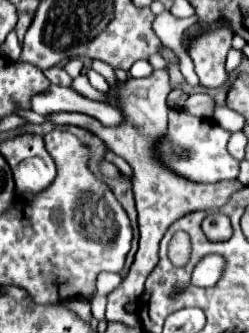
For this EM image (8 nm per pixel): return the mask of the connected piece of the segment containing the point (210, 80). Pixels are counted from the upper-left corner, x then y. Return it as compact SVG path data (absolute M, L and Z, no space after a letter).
M208 28L208 30L202 30L200 36L188 50L190 58L194 60L194 66L196 66L196 74L200 78L200 82L206 86L206 88L220 88L220 86L226 86L230 84L230 76L228 72L224 70L224 62L226 62L226 54L228 50L232 48L232 34L230 30L226 28Z

